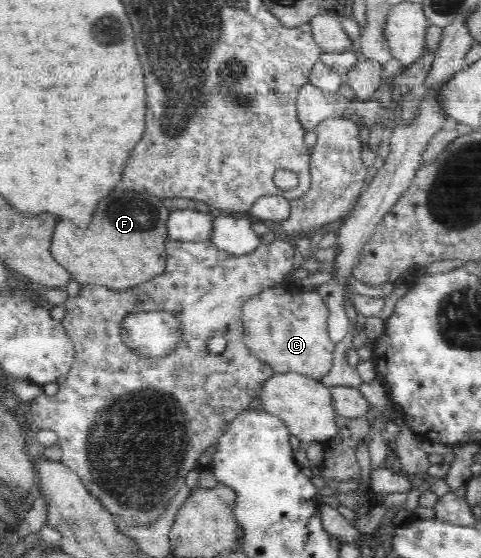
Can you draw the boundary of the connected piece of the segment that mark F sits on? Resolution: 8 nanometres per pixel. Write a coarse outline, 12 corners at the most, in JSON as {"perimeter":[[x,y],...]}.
{"perimeter":[[115,189],[50,251],[82,285],[127,290],[166,268],[172,213]]}

